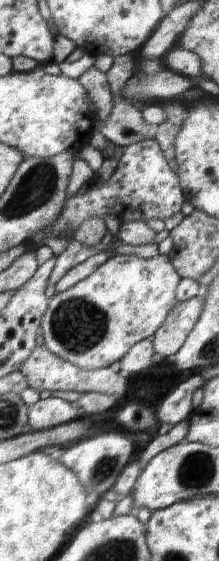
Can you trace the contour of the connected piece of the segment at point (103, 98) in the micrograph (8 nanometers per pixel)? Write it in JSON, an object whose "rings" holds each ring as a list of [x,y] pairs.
{"rings":[[[93,66],[87,72],[83,72],[77,80],[89,92],[89,97],[97,107],[96,120],[105,122],[113,108],[113,98],[106,74]]]}

